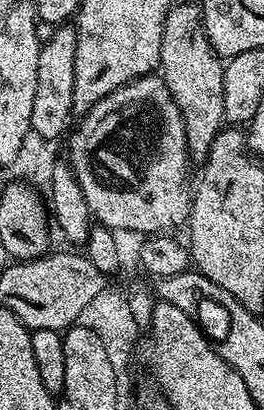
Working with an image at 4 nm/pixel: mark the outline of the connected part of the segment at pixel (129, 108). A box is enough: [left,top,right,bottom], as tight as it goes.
[67,73,191,233]

